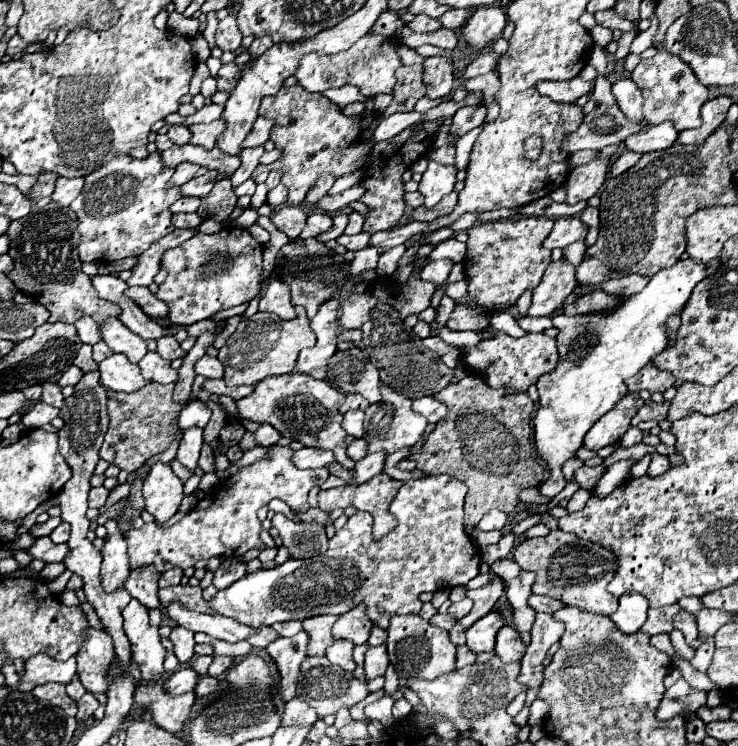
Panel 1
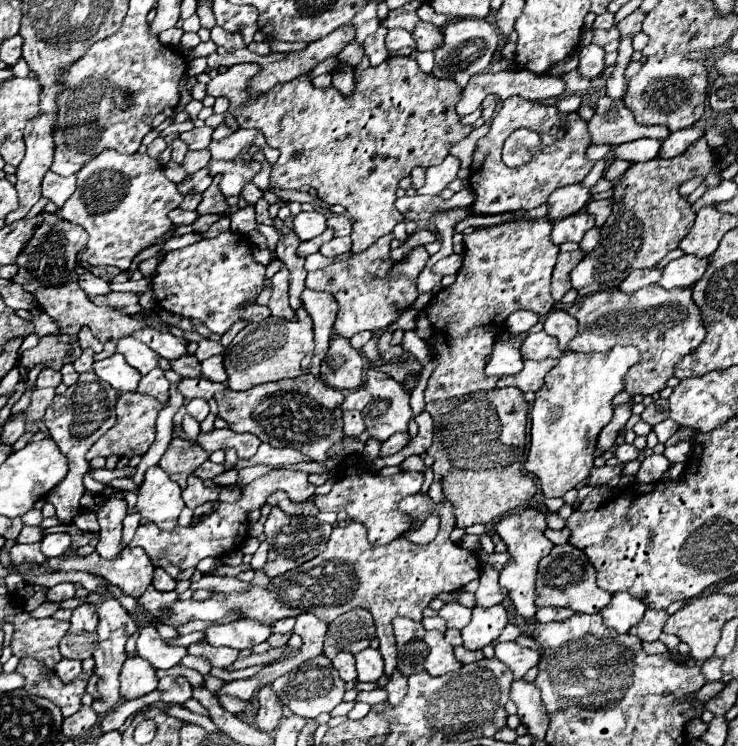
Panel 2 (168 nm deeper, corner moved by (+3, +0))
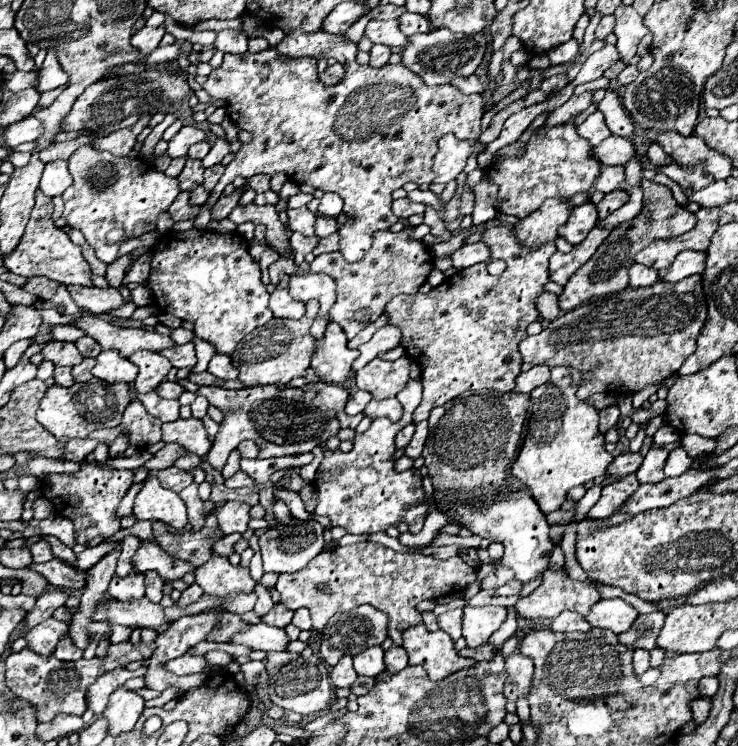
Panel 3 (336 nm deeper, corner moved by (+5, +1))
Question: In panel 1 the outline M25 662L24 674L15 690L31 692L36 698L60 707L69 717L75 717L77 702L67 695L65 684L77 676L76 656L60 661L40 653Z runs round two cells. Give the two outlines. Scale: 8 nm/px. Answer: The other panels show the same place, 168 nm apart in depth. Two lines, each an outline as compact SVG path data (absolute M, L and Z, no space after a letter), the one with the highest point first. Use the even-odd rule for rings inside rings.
M40 653L30 657L24 665L24 674L20 677L15 690L31 692L38 685L48 683L68 684L77 676L76 656L66 661L52 659Z
M48 683L38 685L31 691L36 698L49 701L49 704L60 707L69 717L77 715L77 702L69 697L65 690L65 684Z

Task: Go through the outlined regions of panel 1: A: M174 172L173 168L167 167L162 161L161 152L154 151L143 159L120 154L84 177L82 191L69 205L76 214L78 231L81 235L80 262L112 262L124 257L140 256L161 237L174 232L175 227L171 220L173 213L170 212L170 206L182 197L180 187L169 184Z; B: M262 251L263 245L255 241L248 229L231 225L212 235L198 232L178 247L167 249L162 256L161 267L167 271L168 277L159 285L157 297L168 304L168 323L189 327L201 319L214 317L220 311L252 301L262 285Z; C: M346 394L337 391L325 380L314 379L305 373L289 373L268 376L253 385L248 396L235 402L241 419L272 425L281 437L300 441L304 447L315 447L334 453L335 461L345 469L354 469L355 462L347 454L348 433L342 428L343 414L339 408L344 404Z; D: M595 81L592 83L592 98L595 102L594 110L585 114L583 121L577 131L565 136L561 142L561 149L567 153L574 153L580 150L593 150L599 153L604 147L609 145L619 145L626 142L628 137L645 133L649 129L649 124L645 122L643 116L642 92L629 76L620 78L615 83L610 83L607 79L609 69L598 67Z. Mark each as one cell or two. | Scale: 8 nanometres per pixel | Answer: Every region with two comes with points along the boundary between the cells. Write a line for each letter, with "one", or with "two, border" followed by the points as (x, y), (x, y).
A: one
B: one
C: one
D: two, border (612, 84), (611, 92), (620, 110), (631, 120), (644, 122)

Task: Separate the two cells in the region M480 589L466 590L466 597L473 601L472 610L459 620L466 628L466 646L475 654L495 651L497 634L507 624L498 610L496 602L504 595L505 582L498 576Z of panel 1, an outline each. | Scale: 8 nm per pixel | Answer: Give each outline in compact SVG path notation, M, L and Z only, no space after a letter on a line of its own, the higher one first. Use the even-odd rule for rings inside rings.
M498 576L491 577L490 583L480 587L480 589L466 590L466 597L473 601L472 610L468 615L459 620L461 627L468 627L475 624L481 617L495 608L496 602L504 595L505 582Z
M493 609L466 629L466 646L475 654L495 651L497 634L505 624L502 614Z

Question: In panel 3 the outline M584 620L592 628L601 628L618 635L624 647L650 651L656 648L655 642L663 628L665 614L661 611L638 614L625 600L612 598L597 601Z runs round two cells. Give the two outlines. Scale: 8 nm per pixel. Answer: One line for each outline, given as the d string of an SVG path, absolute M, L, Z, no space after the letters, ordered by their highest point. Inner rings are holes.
M621 598L600 599L584 617L592 628L601 628L618 635L635 623L638 611Z
M661 611L647 614L638 614L635 623L626 632L618 634L618 640L624 647L643 649L644 651L656 648L659 632L663 628L665 614Z

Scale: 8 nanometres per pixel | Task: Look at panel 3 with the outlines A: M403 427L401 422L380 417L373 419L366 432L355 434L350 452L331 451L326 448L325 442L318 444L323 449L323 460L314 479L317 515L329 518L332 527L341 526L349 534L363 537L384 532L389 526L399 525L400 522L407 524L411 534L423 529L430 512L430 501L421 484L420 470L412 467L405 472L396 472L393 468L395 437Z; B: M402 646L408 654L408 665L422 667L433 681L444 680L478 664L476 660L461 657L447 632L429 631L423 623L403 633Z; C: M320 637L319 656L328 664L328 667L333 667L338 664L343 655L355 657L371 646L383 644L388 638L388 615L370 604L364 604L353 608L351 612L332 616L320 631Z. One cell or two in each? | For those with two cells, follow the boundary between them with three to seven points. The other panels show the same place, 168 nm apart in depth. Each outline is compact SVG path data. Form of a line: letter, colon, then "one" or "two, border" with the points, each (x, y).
A: one
B: one
C: one

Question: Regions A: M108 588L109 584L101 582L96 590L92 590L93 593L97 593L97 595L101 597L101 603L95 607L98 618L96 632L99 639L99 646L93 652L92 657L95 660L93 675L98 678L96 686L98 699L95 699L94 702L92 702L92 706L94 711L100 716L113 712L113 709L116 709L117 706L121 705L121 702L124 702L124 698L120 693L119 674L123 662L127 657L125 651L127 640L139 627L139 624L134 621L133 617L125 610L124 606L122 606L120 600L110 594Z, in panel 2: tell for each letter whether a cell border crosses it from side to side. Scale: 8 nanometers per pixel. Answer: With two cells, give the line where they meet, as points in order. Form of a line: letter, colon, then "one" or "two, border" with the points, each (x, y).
A: one

